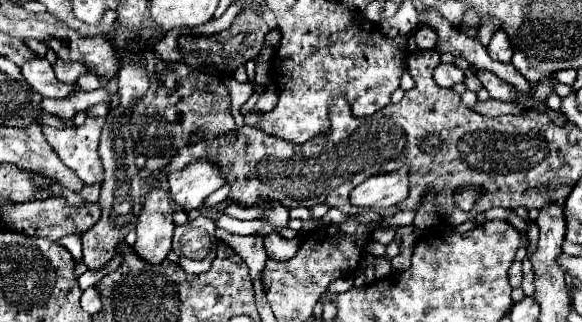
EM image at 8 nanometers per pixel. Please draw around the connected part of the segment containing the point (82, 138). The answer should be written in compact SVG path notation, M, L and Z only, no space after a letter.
M105 103L97 104L86 110L87 118L85 124L81 126L63 126L63 128L51 128L43 126L43 134L47 142L53 146L53 150L59 154L61 162L71 168L85 184L101 184L103 182L103 166L97 154L97 144L99 144L99 134L105 124L109 106Z

